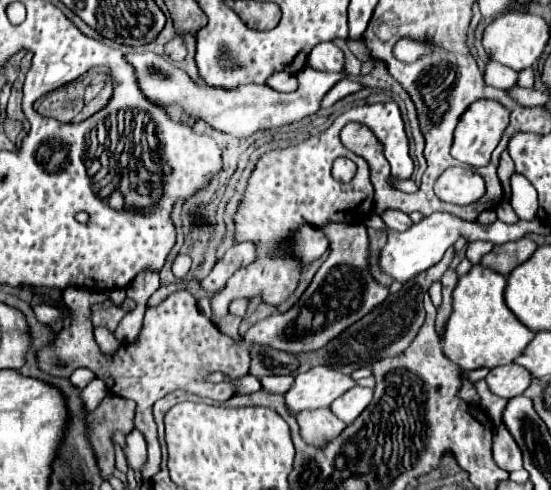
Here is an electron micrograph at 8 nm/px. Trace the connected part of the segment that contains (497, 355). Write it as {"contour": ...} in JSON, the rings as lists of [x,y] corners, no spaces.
{"contour":[[[474,265],[466,275],[460,277],[452,293],[452,315],[446,323],[444,333],[444,355],[464,371],[480,367],[498,367],[514,363],[522,349],[532,341],[534,333],[524,327],[516,315],[504,303],[506,277],[498,275],[482,265]]]}

